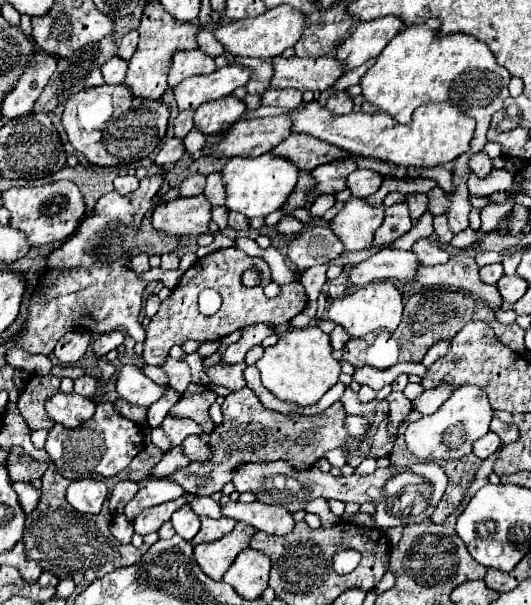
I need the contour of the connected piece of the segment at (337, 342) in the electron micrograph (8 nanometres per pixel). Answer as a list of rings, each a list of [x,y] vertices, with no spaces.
[[[337,325],[337,327],[333,329],[333,333],[331,333],[331,347],[335,349],[335,353],[341,353],[343,345],[345,345],[349,339],[351,339],[351,335],[347,335],[347,331]]]

